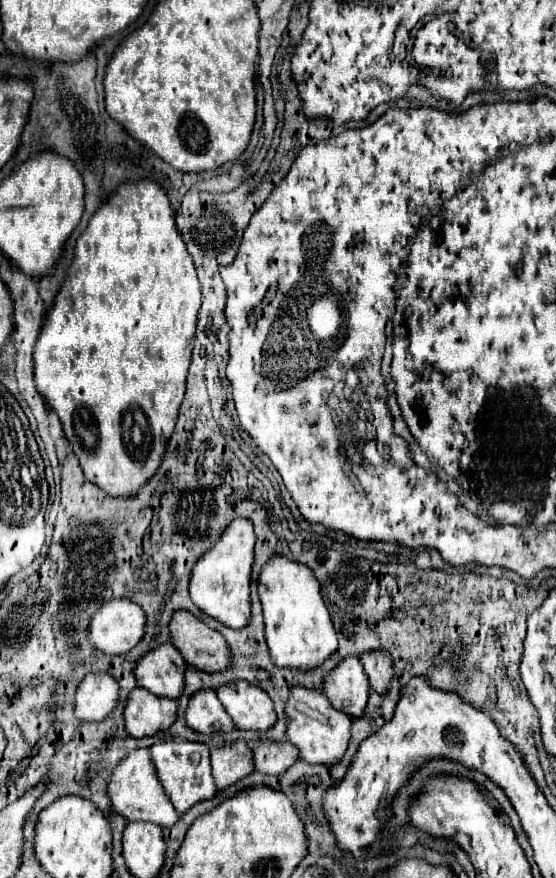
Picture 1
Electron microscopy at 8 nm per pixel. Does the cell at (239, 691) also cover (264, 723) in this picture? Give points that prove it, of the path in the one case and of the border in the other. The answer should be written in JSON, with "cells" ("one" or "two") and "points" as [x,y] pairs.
{"cells":"one","points":[[253,704]]}

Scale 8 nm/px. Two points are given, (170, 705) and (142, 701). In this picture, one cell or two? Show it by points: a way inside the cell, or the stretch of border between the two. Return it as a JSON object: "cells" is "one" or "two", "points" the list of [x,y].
{"cells":"one","points":[[164,716]]}

